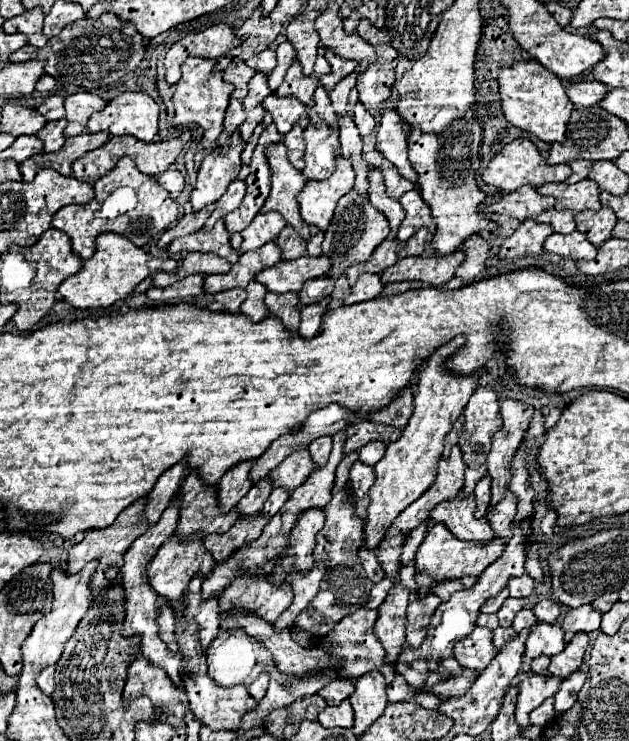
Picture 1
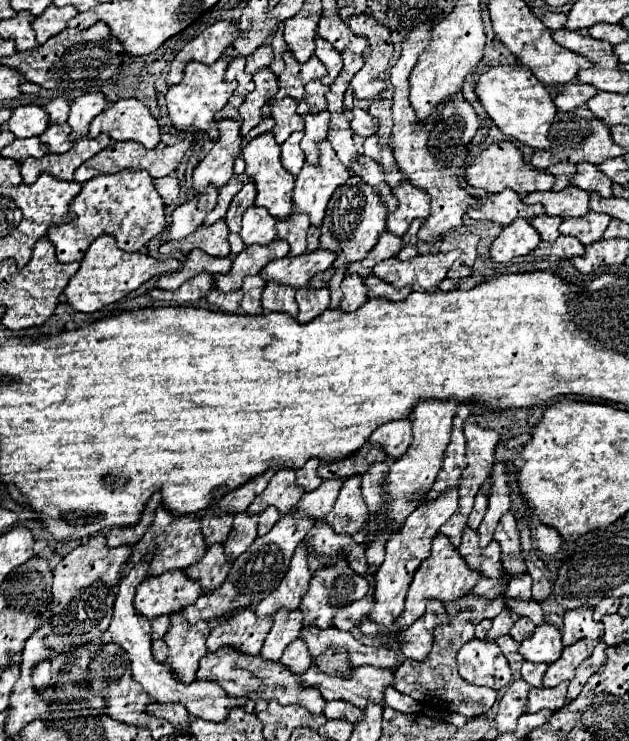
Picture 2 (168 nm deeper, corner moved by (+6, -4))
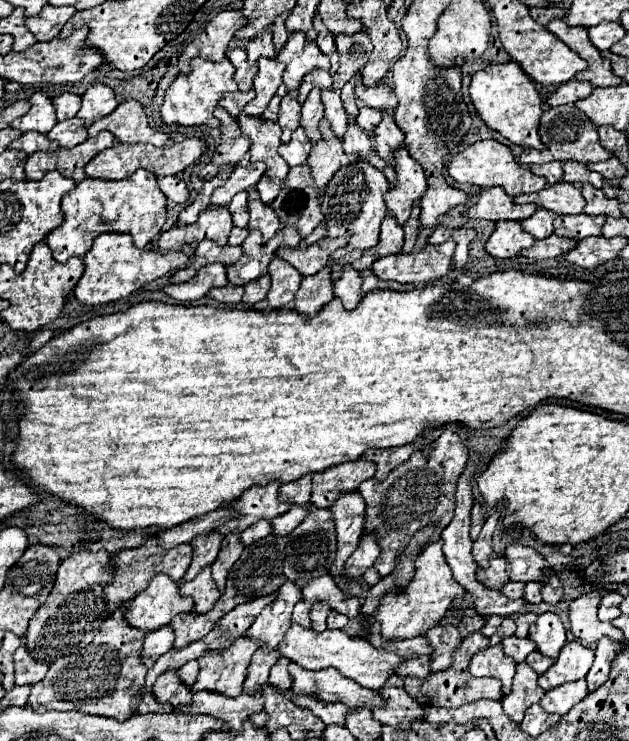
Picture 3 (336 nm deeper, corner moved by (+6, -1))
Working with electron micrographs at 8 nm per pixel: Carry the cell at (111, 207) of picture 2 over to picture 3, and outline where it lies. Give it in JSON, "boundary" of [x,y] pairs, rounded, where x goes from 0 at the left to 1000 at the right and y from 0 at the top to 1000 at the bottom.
{"boundary":[[[219,227],[197,243],[146,243],[124,246],[99,265],[102,300],[73,318],[73,327],[89,354],[105,354],[114,345],[134,345],[149,321],[165,313],[203,313],[219,335],[229,335],[258,313],[264,300],[264,265],[251,254],[251,240],[229,227]]]}

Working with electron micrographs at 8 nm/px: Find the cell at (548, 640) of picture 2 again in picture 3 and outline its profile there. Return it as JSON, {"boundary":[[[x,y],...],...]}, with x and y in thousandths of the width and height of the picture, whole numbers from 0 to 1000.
{"boundary":[[[865,826],[843,845],[843,864],[852,866],[855,877],[871,888],[887,888],[893,872],[900,869],[900,853],[890,834],[881,826]]]}

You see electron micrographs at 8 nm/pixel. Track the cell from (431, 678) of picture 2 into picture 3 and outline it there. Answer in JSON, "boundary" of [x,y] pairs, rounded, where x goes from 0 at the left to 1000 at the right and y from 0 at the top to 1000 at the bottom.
{"boundary":[[[763,853],[747,856],[744,861],[734,864],[731,880],[725,880],[725,885],[722,885],[719,901],[712,901],[712,904],[706,904],[706,907],[687,907],[687,912],[684,912],[680,918],[642,915],[642,928],[645,928],[645,934],[649,934],[661,947],[668,947],[671,953],[700,953],[700,955],[728,955],[728,953],[734,953],[734,950],[757,947],[757,945],[766,945],[766,942],[795,945],[795,942],[798,942],[798,923],[795,923],[795,918],[789,918],[789,915],[754,915],[754,912],[744,907],[744,896],[747,896],[747,891],[750,891],[750,885],[754,885],[757,880],[769,877],[776,869],[779,869],[779,864],[776,864],[773,858],[766,858]]]}

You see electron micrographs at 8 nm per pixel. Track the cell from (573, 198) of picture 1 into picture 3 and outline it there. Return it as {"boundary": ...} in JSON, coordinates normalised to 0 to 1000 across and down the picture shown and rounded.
{"boundary":[[[903,246],[871,251],[849,262],[827,262],[817,267],[817,273],[849,273],[852,278],[878,283],[884,289],[922,289],[928,281],[928,267],[922,265],[922,256]]]}

